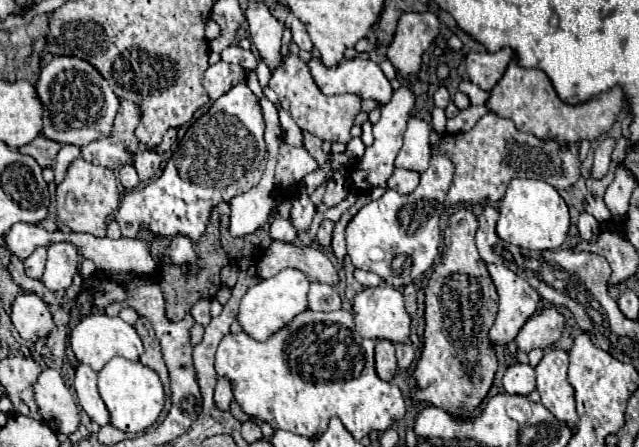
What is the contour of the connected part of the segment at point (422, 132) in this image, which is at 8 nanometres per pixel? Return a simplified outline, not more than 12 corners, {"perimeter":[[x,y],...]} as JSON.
{"perimeter":[[410,117],[396,167],[422,173],[430,163],[432,129]]}

